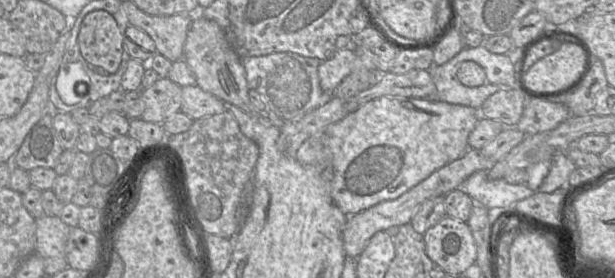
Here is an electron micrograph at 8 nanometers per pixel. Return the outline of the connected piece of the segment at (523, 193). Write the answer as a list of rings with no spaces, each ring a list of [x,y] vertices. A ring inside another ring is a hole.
[[[486,171],[474,173],[458,189],[490,210],[490,220],[495,213],[512,208],[516,202],[535,194],[526,185],[509,184],[504,179],[492,180]]]

